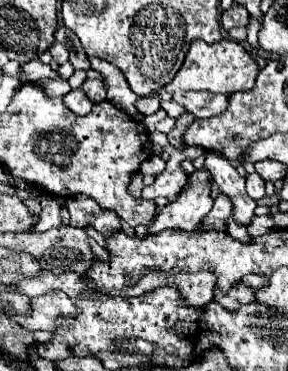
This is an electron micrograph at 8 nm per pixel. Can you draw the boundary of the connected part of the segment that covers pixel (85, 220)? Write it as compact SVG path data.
M82 194L70 196L68 198L68 210L70 210L70 224L72 226L92 226L104 238L110 238L112 234L122 230L118 214L100 208L88 196L82 196Z

